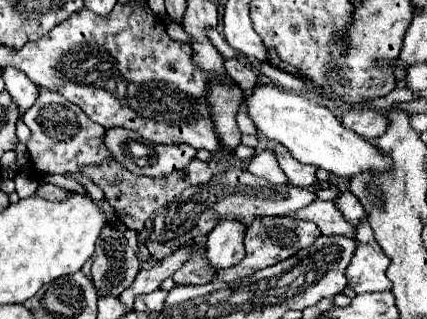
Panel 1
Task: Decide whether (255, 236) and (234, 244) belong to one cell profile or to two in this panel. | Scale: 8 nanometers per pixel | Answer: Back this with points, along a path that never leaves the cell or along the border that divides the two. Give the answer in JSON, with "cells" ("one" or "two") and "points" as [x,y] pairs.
{"cells":"two","points":[[216,273],[219,270],[237,266],[237,264],[241,262],[241,260],[244,258],[244,239],[246,236],[247,228],[249,227],[249,223]]}

